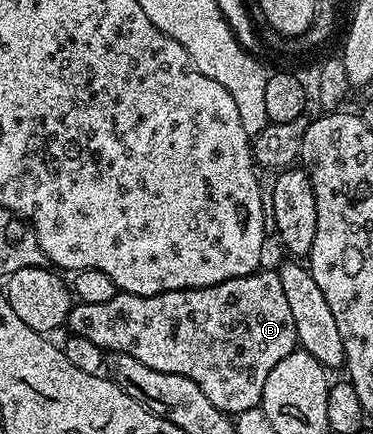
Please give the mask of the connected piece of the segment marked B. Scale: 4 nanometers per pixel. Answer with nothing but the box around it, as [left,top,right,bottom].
[65,271,298,415]

